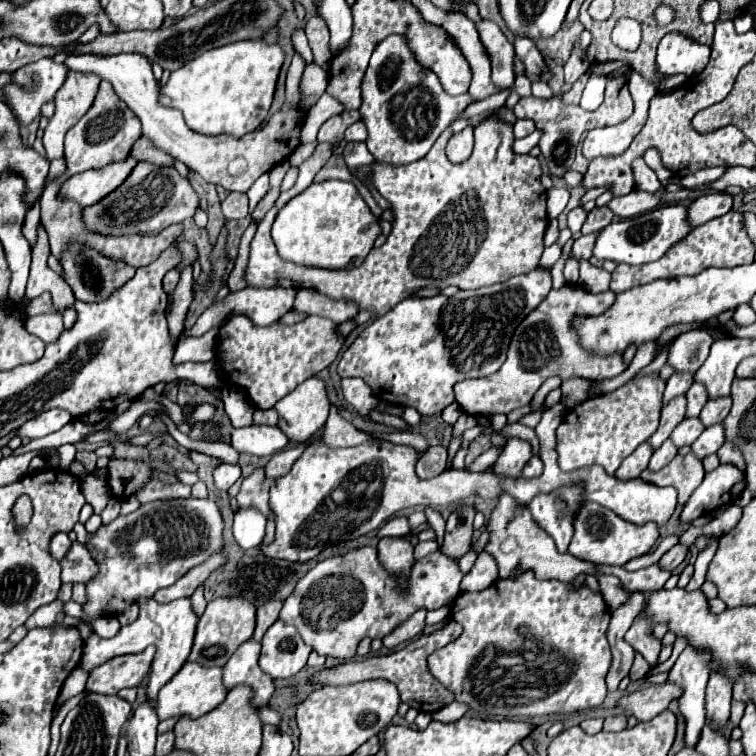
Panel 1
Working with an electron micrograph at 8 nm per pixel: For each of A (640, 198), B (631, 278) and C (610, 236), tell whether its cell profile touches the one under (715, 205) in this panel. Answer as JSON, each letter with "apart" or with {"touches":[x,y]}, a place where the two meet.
{"A":"apart","B":{"touches":[712,219]},"C":{"touches":[686,217]}}

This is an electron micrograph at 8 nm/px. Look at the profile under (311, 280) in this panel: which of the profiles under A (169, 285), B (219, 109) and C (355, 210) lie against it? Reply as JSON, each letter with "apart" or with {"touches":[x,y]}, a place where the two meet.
{"A":"apart","B":"apart","C":{"touches":[305,265]}}

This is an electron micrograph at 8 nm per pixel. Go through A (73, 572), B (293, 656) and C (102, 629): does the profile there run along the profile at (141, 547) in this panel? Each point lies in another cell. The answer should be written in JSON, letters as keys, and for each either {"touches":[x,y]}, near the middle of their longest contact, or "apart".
{"A":{"touches":[94,561]},"B":"apart","C":{"touches":[103,616]}}

